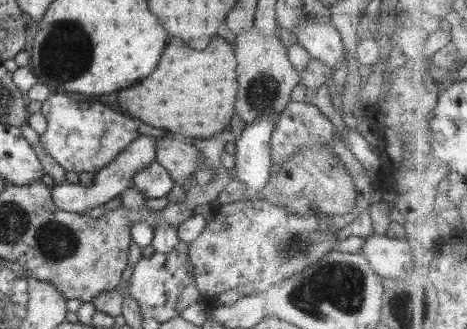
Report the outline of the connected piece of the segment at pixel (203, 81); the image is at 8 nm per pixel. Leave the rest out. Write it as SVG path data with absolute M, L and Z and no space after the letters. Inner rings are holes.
M216 35L210 37L204 51L192 51L180 39L172 37L168 39L156 69L136 87L122 89L118 93L118 103L146 125L166 127L172 135L183 140L209 138L229 127L229 121L235 114L236 66L232 47Z

